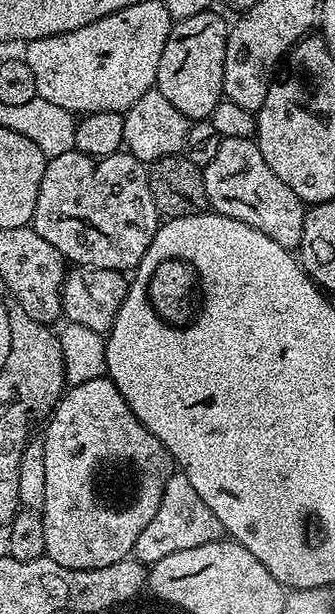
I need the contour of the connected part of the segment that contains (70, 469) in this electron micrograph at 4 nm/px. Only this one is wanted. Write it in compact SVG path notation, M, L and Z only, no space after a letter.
M107 376L69 386L48 415L48 422L49 427L43 431L47 496L39 507L47 557L55 560L55 564L63 564L63 568L76 570L107 568L107 564L130 557L139 532L143 532L151 516L155 516L162 490L175 472L175 463L167 448L147 432Z

